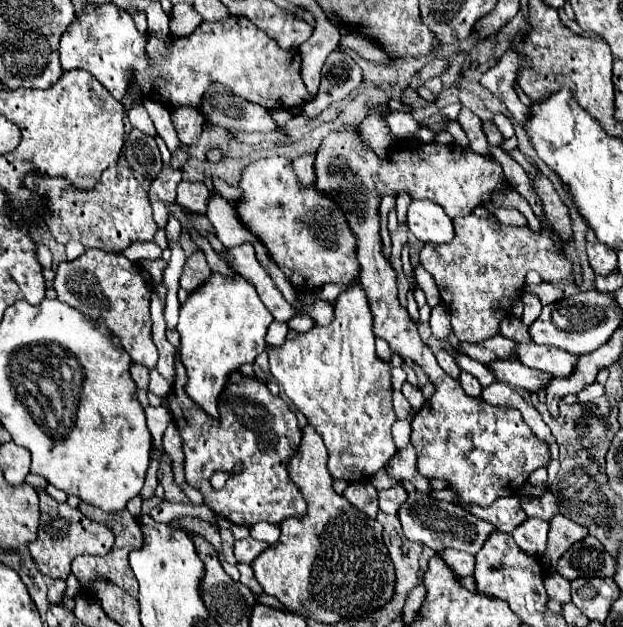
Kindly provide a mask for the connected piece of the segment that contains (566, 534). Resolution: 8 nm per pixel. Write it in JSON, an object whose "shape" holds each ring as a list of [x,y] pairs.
{"shape":[[[555,515],[551,519],[551,529],[548,532],[547,551],[541,559],[548,572],[552,573],[556,570],[559,557],[563,555],[565,549],[569,549],[575,541],[581,541],[587,535],[589,535],[587,527],[577,525],[575,521],[563,515]]]}

